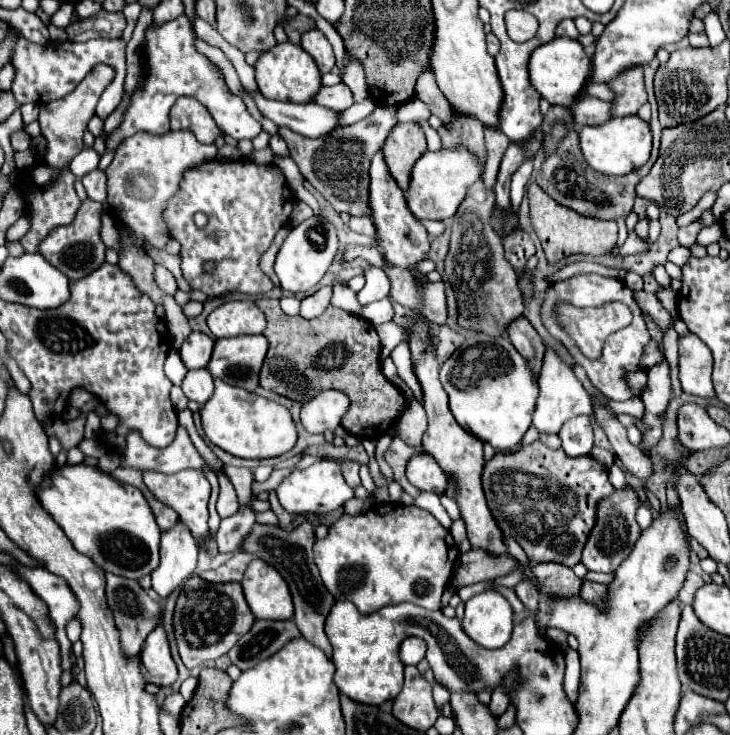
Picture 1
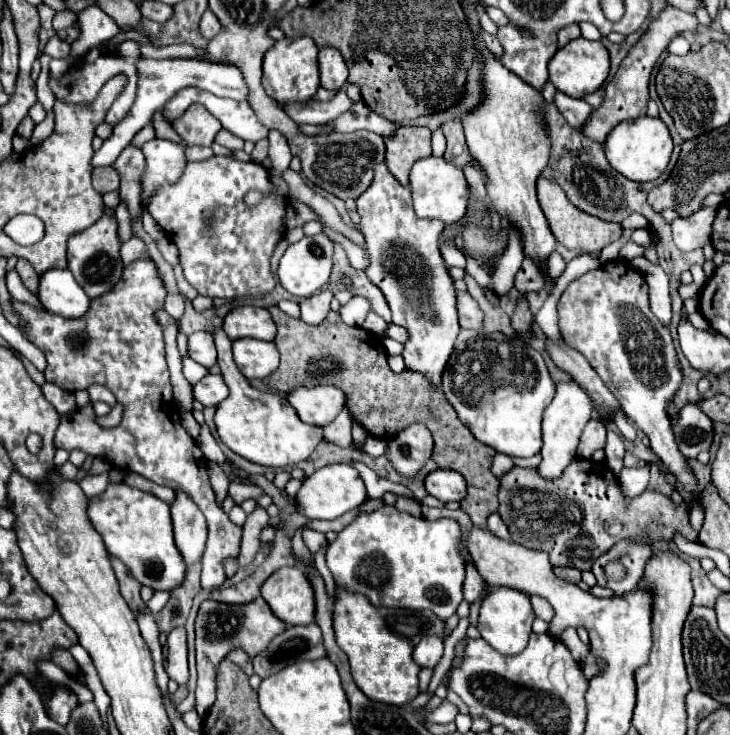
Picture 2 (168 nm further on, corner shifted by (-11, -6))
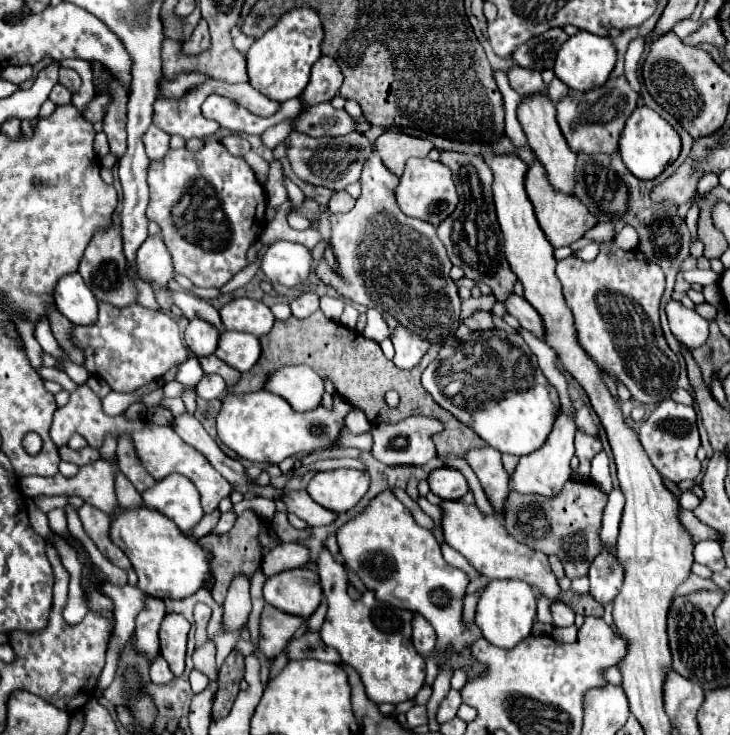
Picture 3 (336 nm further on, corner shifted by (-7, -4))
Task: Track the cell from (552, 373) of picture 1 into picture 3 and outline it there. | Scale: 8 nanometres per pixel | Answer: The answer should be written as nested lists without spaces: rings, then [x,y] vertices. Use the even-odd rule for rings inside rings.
[[[559,409],[553,429],[551,429],[547,441],[543,443],[543,447],[533,451],[531,455],[525,455],[519,459],[519,465],[517,465],[515,473],[511,475],[511,481],[513,481],[511,487],[519,493],[539,493],[545,497],[555,497],[561,491],[561,487],[565,485],[565,481],[571,477],[569,461],[575,455],[575,447],[573,447],[575,431],[577,431],[575,417],[567,415],[567,411]]]

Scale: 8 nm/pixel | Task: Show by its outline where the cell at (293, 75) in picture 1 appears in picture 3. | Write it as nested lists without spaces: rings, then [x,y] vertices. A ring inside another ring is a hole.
[[[295,9],[295,11],[289,11],[285,13],[279,23],[275,27],[271,27],[263,37],[259,37],[251,49],[247,51],[247,73],[249,73],[249,83],[263,95],[267,95],[269,99],[273,101],[287,101],[291,97],[299,97],[303,93],[303,89],[307,87],[309,83],[309,71],[311,71],[311,65],[321,57],[321,45],[323,41],[323,27],[321,27],[321,21],[319,21],[319,15],[313,11],[313,9]]]

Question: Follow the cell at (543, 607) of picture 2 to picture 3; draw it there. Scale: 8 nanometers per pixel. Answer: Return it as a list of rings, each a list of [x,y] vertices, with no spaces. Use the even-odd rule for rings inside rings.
[[[553,603],[551,605],[551,615],[553,615],[555,627],[569,627],[569,625],[573,625],[575,613],[573,613],[573,609],[565,607],[563,603]]]

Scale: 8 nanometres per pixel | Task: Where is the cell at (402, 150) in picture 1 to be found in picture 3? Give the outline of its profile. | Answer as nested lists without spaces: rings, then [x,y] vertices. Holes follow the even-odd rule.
[[[385,131],[383,135],[377,137],[375,149],[379,157],[383,159],[383,165],[397,177],[403,175],[403,167],[407,159],[411,157],[427,157],[429,151],[433,149],[433,143],[429,139],[421,137],[411,137],[401,131]]]

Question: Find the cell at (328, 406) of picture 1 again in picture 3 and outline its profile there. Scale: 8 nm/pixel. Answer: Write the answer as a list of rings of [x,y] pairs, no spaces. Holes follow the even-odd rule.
[[[307,365],[277,369],[265,389],[283,397],[295,411],[313,411],[313,407],[321,405],[325,393],[323,379]]]

